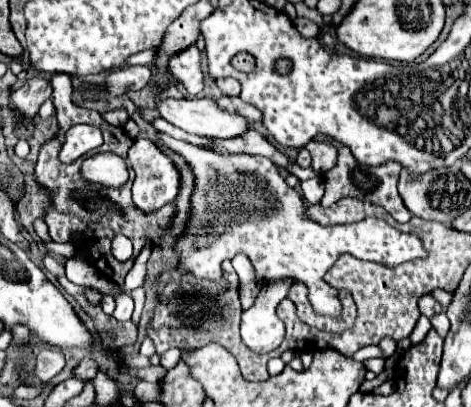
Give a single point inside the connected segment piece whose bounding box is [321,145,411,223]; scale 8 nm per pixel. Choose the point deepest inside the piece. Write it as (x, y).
(378, 185)

